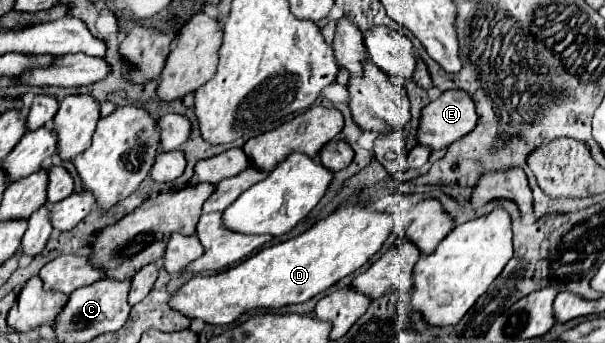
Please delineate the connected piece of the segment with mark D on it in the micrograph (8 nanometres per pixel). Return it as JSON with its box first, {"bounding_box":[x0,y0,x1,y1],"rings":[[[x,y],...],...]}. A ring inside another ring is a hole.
{"bounding_box":[170,190,392,324],"rings":[[[358,190],[350,194],[338,210],[318,220],[300,236],[262,248],[244,262],[218,274],[192,276],[180,292],[170,298],[170,306],[190,318],[202,318],[210,324],[230,324],[254,308],[280,308],[306,302],[364,266],[382,248],[392,228],[392,214],[374,210],[370,194]]]}

